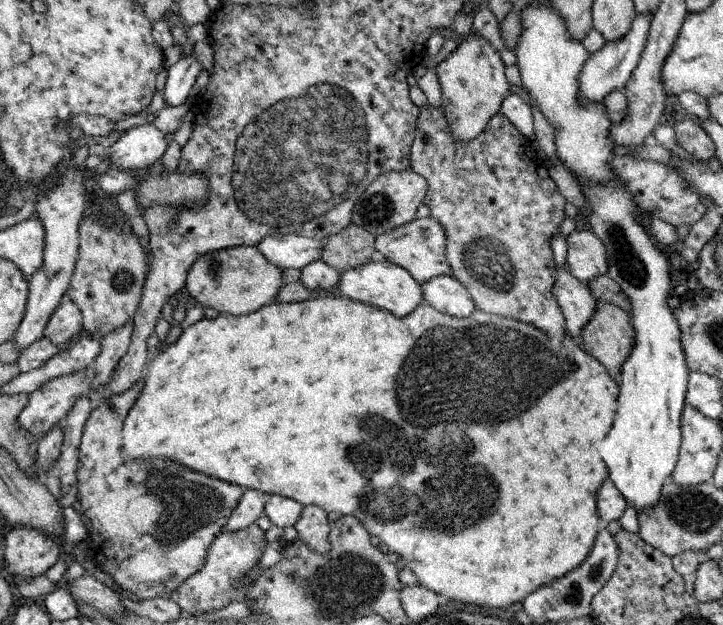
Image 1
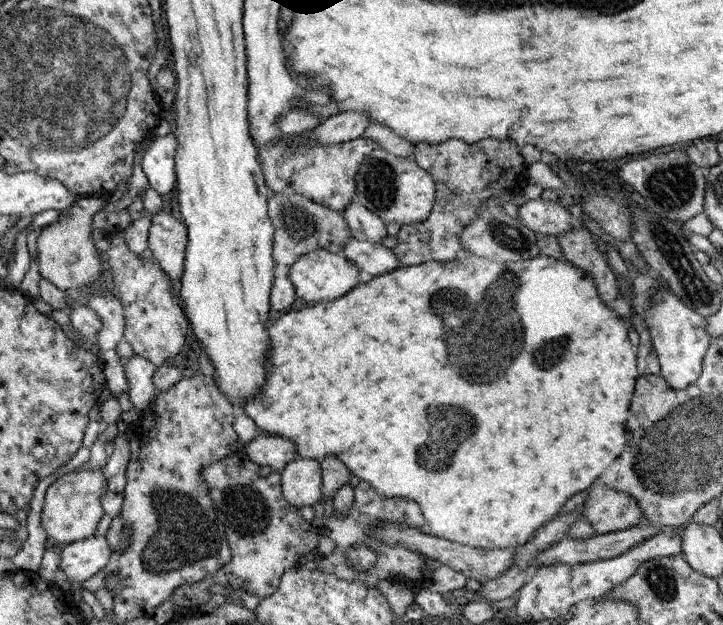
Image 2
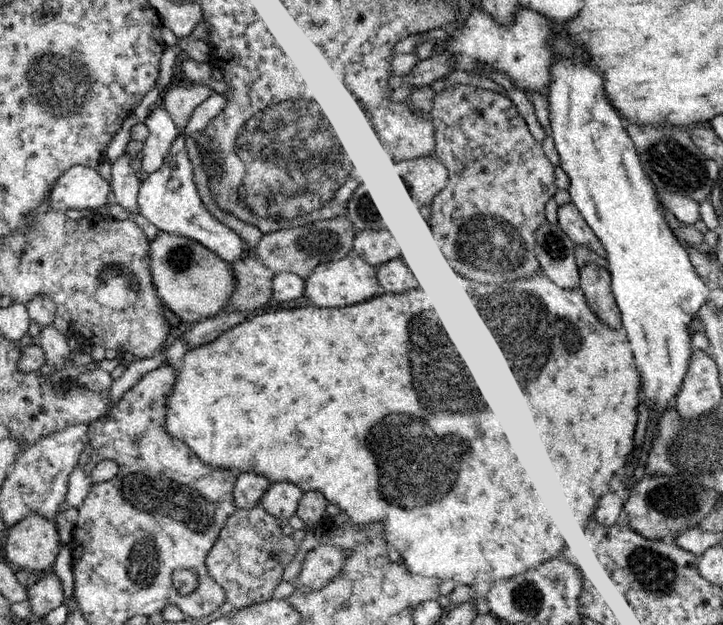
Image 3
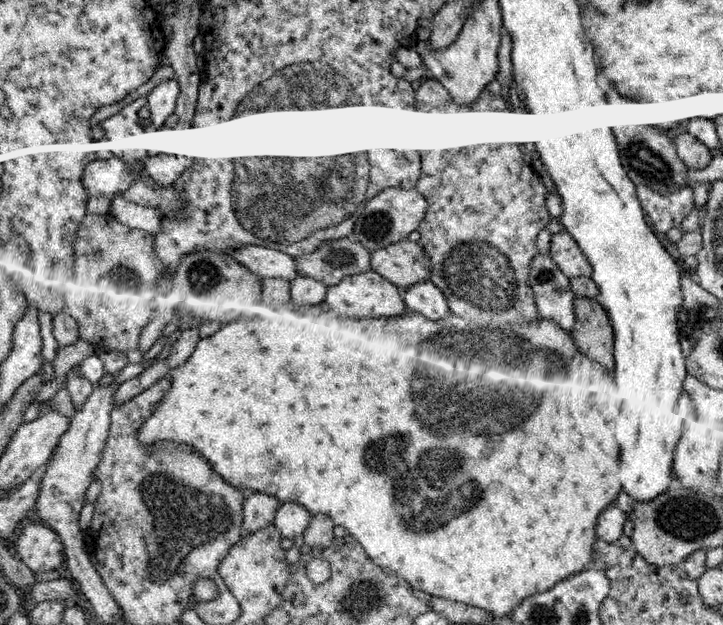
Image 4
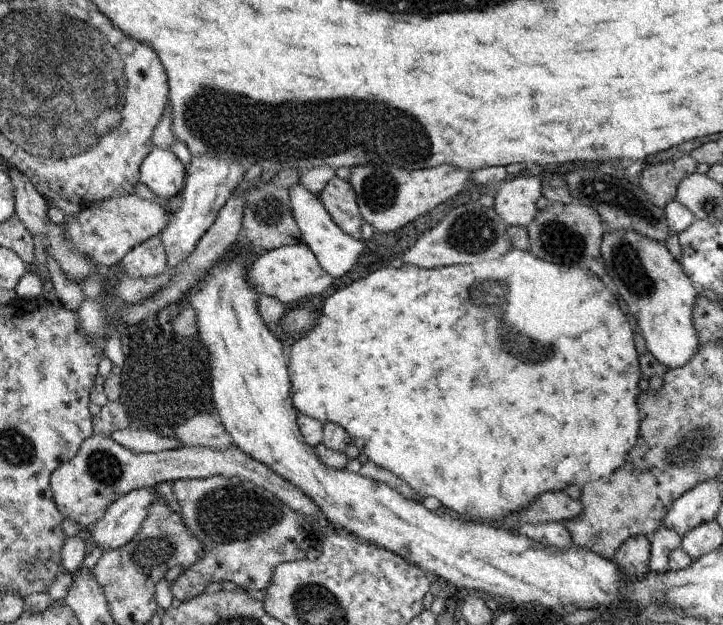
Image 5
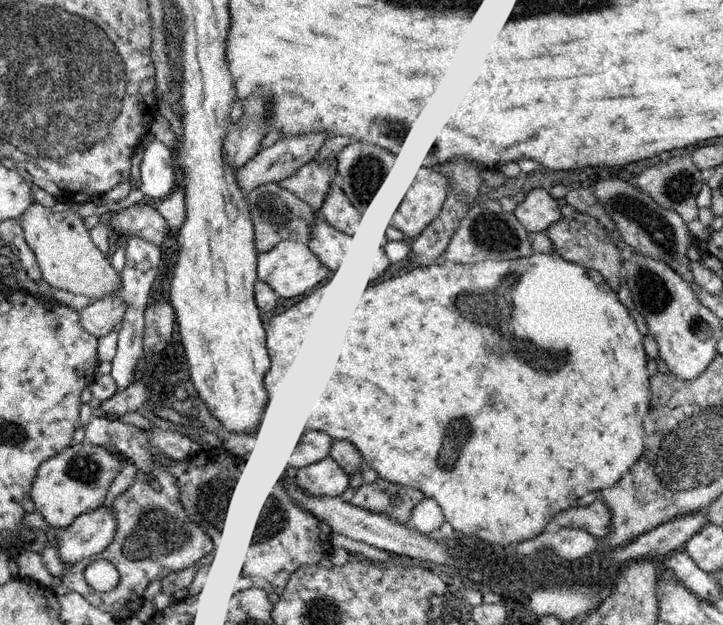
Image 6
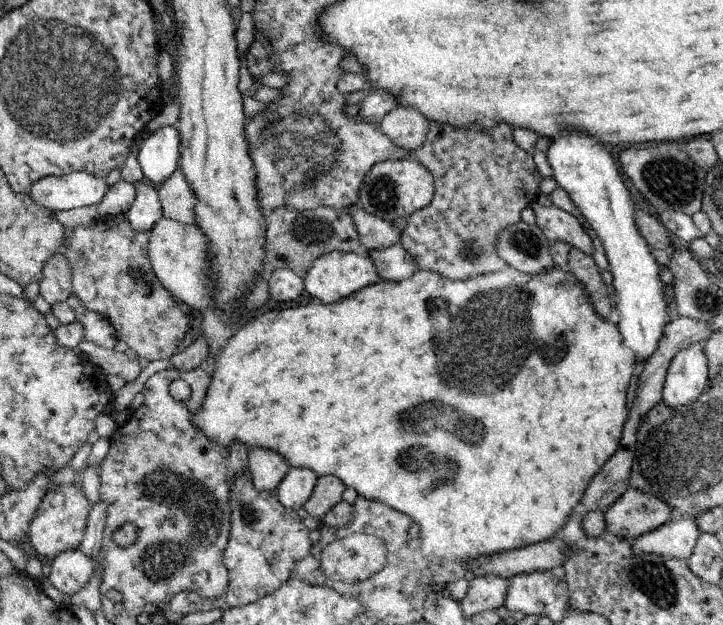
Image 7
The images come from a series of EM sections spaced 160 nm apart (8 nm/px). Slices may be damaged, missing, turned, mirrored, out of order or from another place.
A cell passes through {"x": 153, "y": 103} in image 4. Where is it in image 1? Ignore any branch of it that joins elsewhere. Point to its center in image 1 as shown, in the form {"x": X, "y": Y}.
{"x": 181, "y": 78}

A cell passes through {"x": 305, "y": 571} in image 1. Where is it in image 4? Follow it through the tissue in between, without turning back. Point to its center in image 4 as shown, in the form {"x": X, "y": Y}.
{"x": 359, "y": 609}

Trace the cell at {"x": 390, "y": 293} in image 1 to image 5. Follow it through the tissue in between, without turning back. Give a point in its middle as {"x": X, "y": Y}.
{"x": 293, "y": 274}

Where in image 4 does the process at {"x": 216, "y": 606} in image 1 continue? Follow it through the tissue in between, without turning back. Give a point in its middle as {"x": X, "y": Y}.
{"x": 257, "y": 572}

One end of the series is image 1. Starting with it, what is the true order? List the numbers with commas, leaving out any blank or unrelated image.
1, 4, 3, 7, 2, 6, 5

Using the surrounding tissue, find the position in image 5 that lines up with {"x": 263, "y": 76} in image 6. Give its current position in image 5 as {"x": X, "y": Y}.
{"x": 268, "y": 78}

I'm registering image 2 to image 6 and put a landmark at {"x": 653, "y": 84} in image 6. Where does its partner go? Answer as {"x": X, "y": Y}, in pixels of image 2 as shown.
{"x": 648, "y": 82}

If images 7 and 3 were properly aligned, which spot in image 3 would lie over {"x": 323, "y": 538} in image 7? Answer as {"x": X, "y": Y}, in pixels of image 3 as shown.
{"x": 315, "y": 543}

